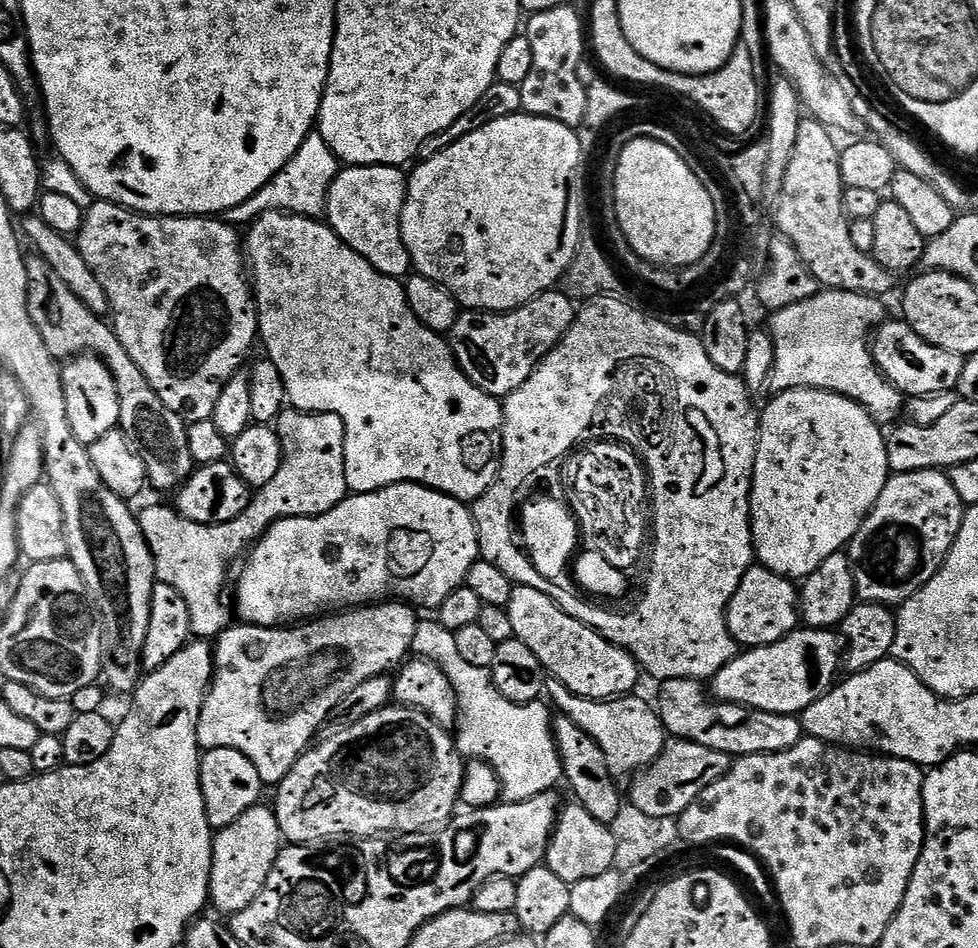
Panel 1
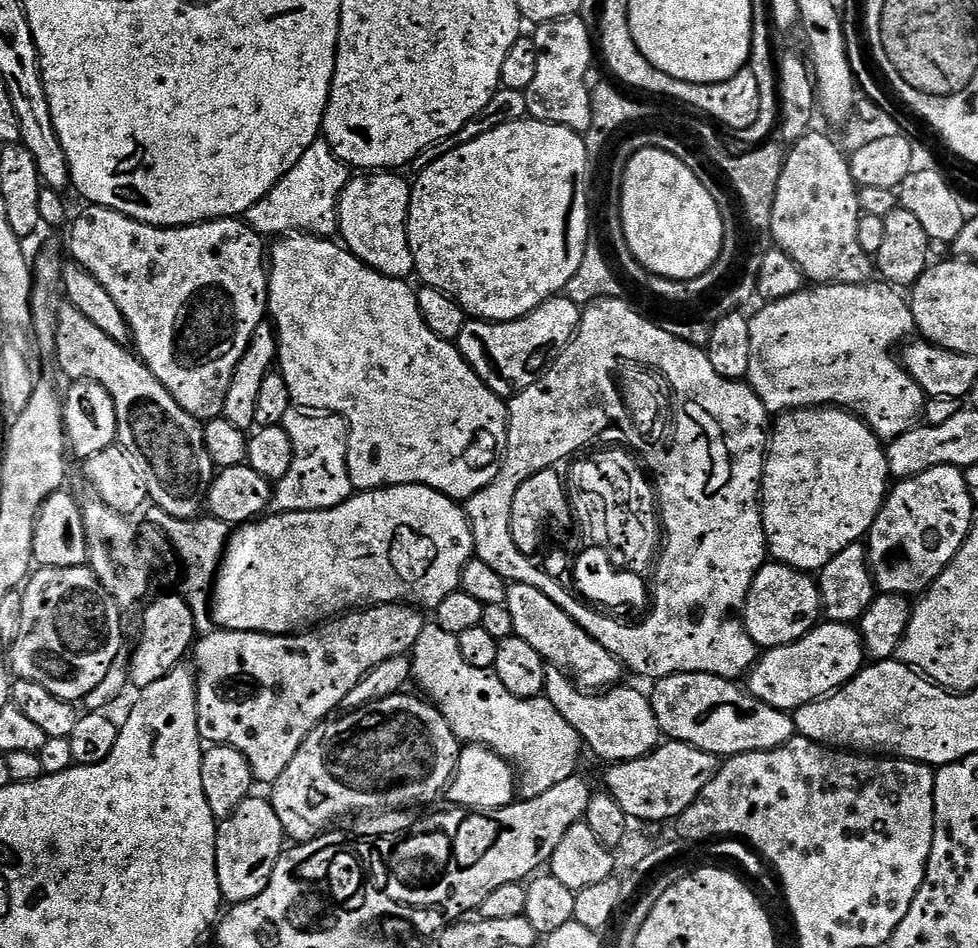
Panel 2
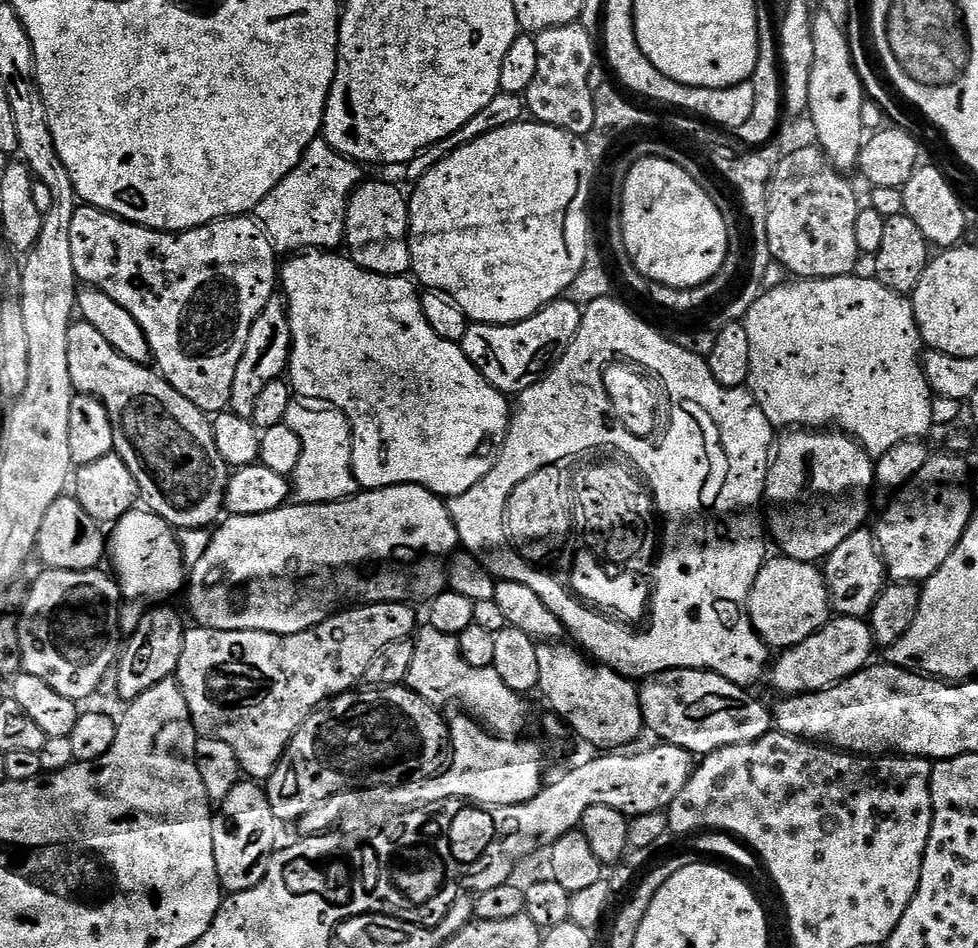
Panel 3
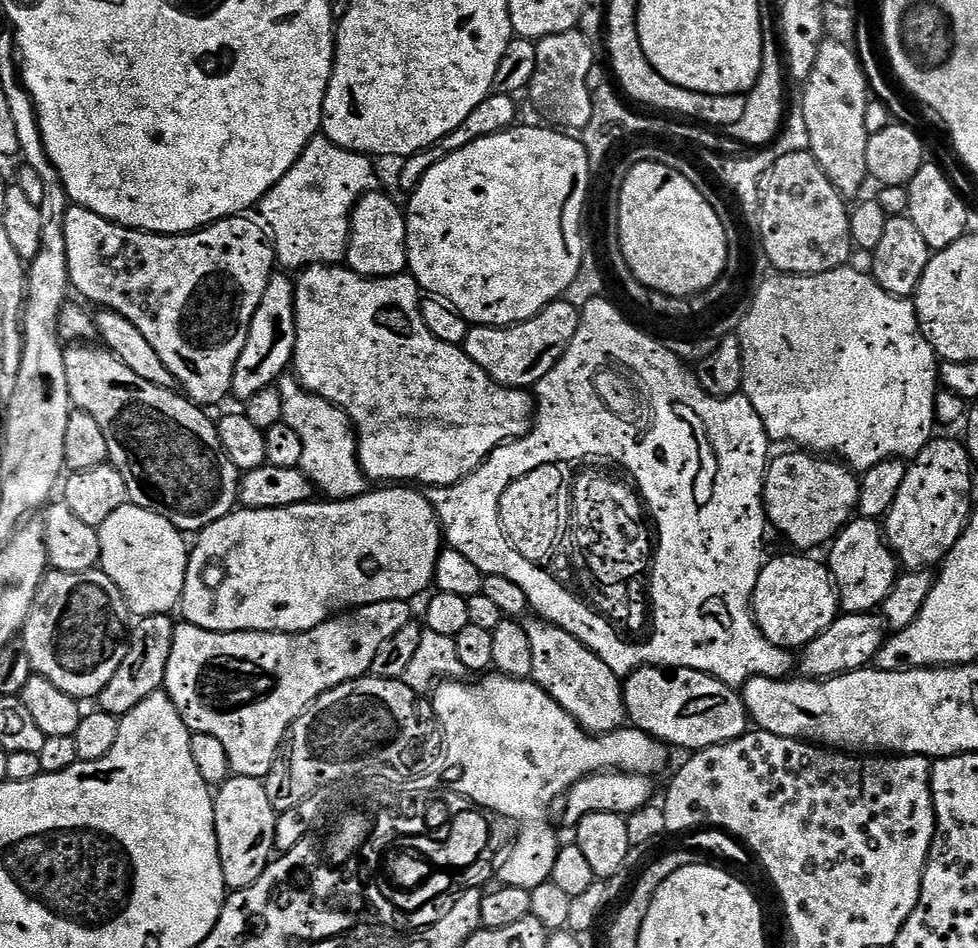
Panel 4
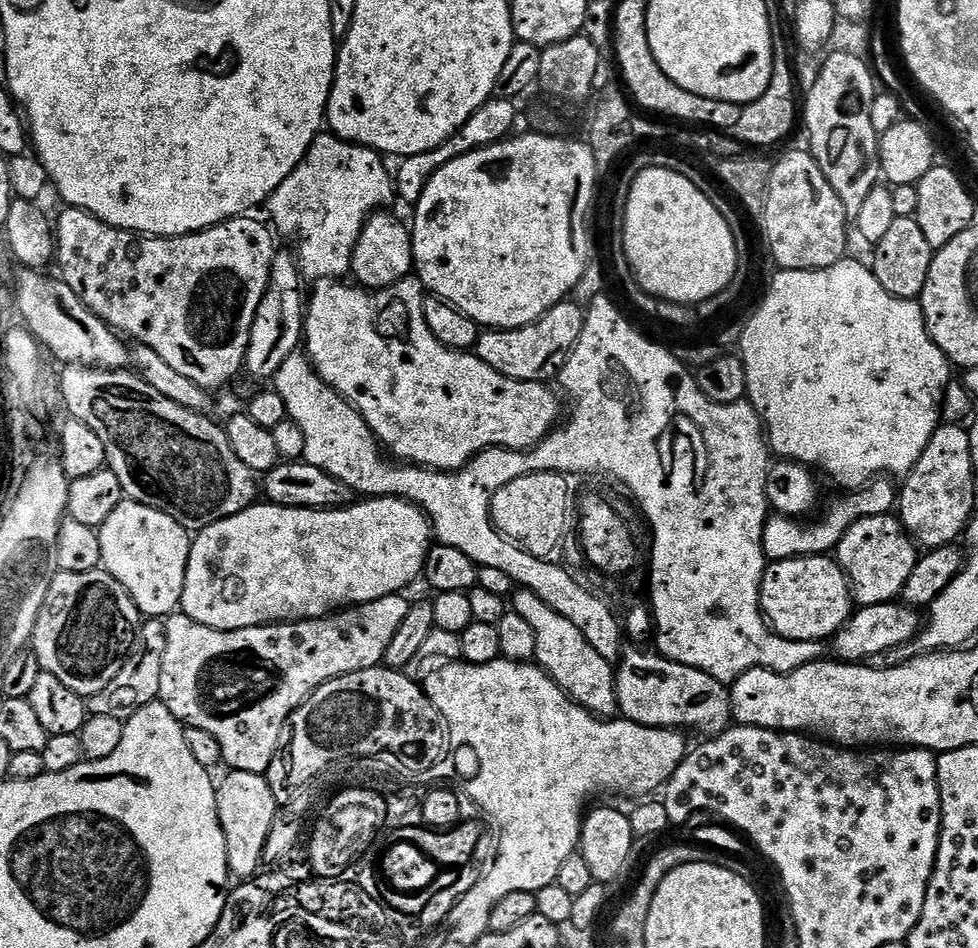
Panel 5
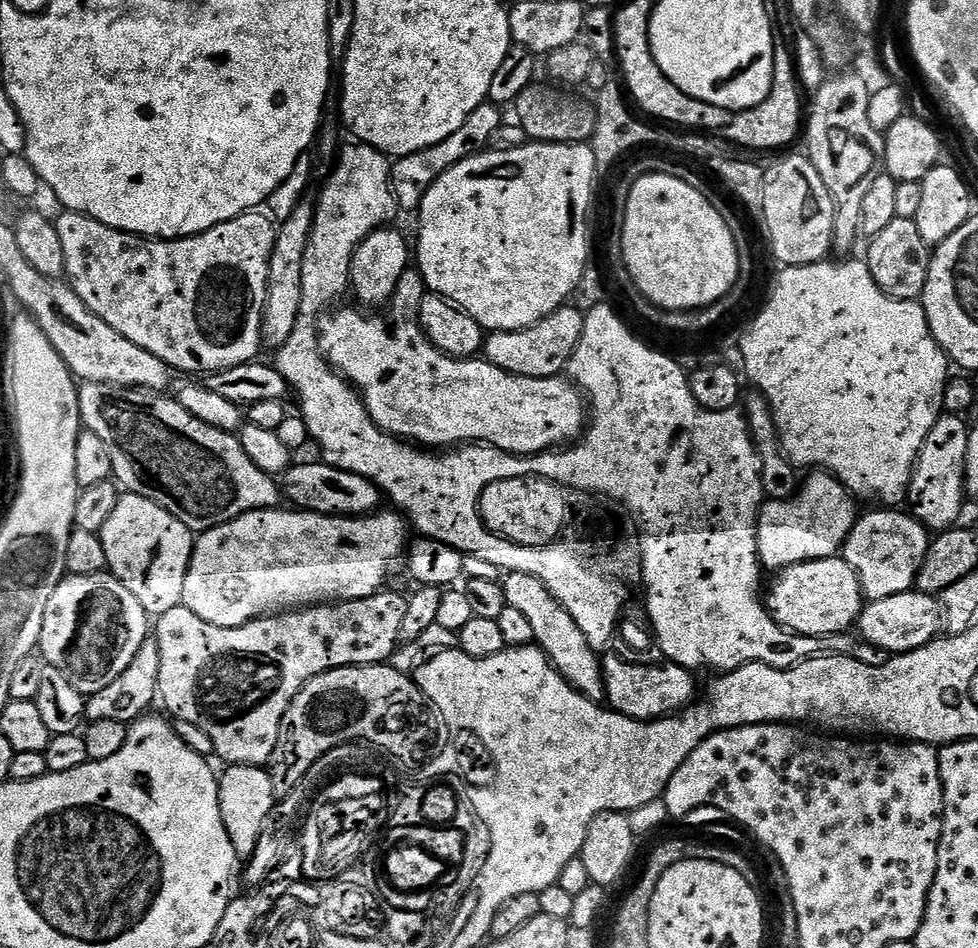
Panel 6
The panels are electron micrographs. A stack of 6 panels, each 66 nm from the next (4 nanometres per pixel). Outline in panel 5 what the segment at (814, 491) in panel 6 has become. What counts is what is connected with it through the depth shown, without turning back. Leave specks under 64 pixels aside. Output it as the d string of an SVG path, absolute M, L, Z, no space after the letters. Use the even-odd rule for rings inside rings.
M873 482L859 490L853 491L851 494L844 494L844 497L842 497L841 500L836 500L833 502L832 505L829 506L828 513L826 513L825 516L821 518L821 520L816 520L813 522L813 524L804 524L808 522L801 522L799 519L793 518L791 516L782 516L779 514L773 515L771 519L769 519L768 523L764 525L765 557L767 557L769 561L775 562L778 560L792 560L796 556L819 556L821 554L831 553L833 549L835 549L836 543L838 543L838 541L840 541L841 538L843 538L843 536L846 534L846 530L850 530L850 526L854 523L854 521L861 520L862 518L870 518L871 516L883 516L885 515L885 513L889 511L889 509L891 509L891 508L888 508L891 506L891 504L893 507L894 500L893 500L893 497L892 497L892 500L890 497L888 497L888 488L886 485L884 485L884 482Z

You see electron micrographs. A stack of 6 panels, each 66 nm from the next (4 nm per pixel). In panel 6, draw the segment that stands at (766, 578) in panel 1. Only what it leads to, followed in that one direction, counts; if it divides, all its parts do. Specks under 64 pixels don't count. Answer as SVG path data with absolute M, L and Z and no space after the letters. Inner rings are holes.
M837 554L834 556L827 556L826 558L822 558L821 560L807 560L806 562L802 562L801 564L795 564L794 566L790 566L789 568L783 569L779 573L780 576L776 581L772 584L772 589L767 589L766 592L766 607L768 609L769 614L771 614L777 622L783 626L783 628L788 629L790 632L797 632L798 634L802 634L803 636L838 636L844 633L847 633L849 629L853 627L860 619L860 613L863 611L866 605L866 597L864 595L864 591L862 590L862 586L860 585L860 579L858 578L858 574L856 571L852 569L850 566L850 562L846 562L844 560L843 555Z

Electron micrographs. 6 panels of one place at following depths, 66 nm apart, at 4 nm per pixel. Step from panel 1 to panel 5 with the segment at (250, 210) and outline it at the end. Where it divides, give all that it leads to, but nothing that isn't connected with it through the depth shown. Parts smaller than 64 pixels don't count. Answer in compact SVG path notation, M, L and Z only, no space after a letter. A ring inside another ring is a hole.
M321 132L308 148L302 162L283 180L282 185L278 186L278 190L268 200L266 211L269 212L273 220L271 223L275 227L296 224L298 244L294 247L294 255L305 281L331 280L349 275L354 246L368 217L380 207L389 207L388 204L396 198L393 175L390 170L388 172L384 163L386 162L381 153L373 151L372 148L351 144L330 132ZM319 194L321 208L316 208L313 212L304 212L315 202Z

